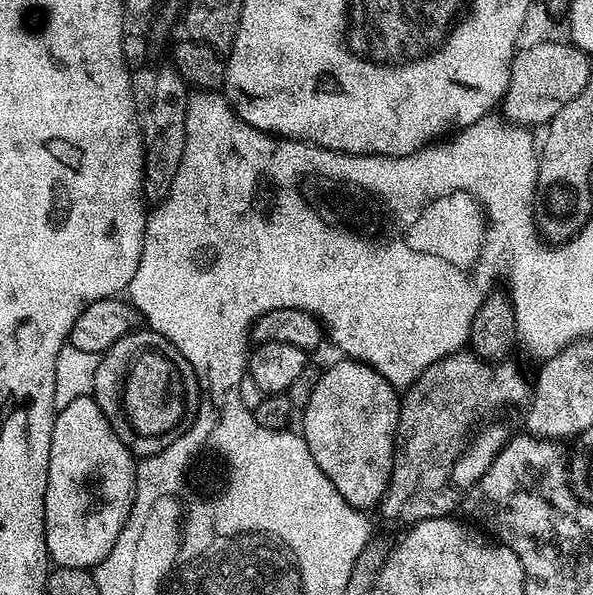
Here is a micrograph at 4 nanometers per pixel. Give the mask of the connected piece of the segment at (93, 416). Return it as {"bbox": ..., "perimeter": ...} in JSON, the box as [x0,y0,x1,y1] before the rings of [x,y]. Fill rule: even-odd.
{"bbox":[45,395,136,570],"perimeter":[[[94,395],[77,398],[73,402],[69,402],[69,406],[56,411],[55,421],[53,422],[53,438],[49,446],[49,478],[45,490],[45,542],[47,543],[47,555],[52,565],[60,568],[85,568],[91,570],[105,559],[109,554],[109,550],[113,550],[113,542],[117,542],[117,534],[121,534],[121,530],[131,513],[131,503],[135,501],[136,463],[136,457],[125,446],[125,442],[121,442],[121,438],[117,438],[113,426],[109,426],[101,406],[97,406]]]}

